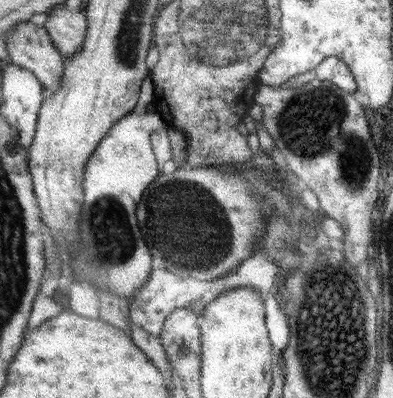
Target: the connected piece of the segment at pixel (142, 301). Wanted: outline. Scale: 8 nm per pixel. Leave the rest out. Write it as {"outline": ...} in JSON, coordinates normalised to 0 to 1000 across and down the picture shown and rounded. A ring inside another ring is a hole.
{"outline":[[[427,673],[392,678],[382,709],[366,714],[361,729],[346,744],[336,744],[336,794],[331,794],[331,804],[356,814],[377,834],[387,834],[397,844],[412,844],[412,829],[417,829],[417,814],[422,814],[427,794],[438,784],[448,784],[448,779],[463,779],[483,759],[504,754],[514,744],[514,734],[529,729],[529,724],[545,724],[560,744],[585,729],[575,714],[560,714],[555,704],[545,704],[545,709],[509,709],[504,698],[463,698],[463,693],[443,688],[443,683],[433,683]]]}

